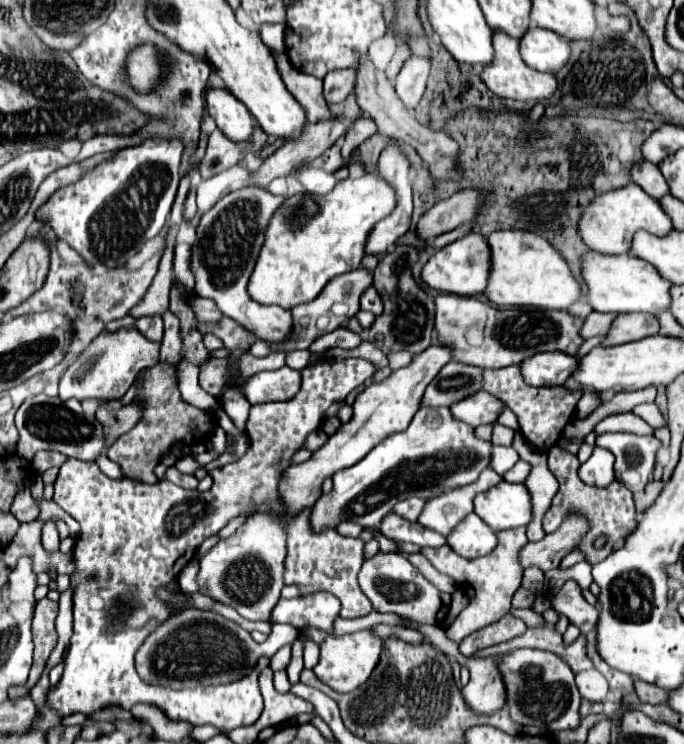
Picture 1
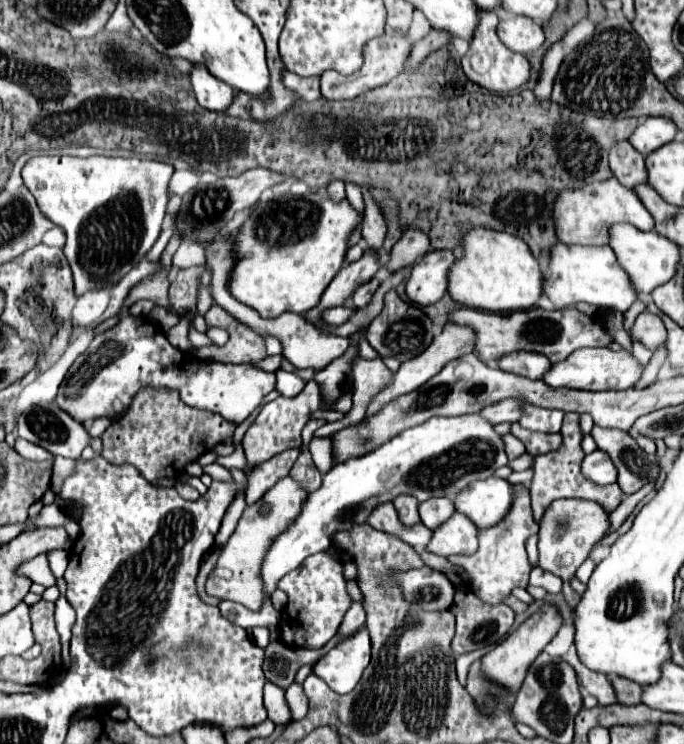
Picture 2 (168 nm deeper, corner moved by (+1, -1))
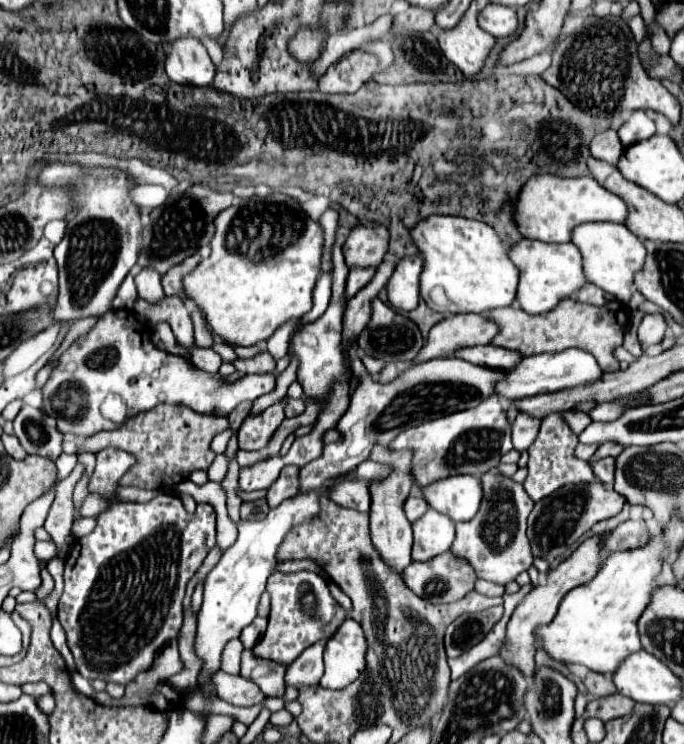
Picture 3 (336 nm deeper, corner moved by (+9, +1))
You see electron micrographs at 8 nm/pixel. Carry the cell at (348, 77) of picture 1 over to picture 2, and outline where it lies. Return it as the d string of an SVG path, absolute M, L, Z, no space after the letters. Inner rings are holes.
M401 31L389 35L381 35L365 45L365 61L363 67L353 75L337 75L335 71L325 71L321 75L321 95L329 101L343 101L343 99L355 99L375 87L385 85L387 81L395 79L403 71L403 63L411 50L411 42L407 34Z

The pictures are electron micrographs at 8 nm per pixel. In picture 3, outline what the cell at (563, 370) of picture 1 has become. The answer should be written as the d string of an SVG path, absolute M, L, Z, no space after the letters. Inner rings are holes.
M479 345L479 347L463 347L455 351L455 357L465 359L473 365L483 365L491 369L511 369L517 361L521 361L519 353L509 353L509 349L501 349L497 345Z

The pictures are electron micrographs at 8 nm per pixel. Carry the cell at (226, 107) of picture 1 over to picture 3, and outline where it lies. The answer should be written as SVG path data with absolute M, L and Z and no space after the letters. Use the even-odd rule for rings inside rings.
M179 37L171 43L171 49L165 59L165 71L175 83L191 85L211 85L215 77L215 65L195 37Z

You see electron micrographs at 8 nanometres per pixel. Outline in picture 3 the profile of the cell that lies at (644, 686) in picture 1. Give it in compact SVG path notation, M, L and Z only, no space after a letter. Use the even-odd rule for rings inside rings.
M587 673L583 683L585 683L587 693L591 697L605 697L605 695L617 691L617 689L613 689L611 677L609 675L601 675L601 673Z

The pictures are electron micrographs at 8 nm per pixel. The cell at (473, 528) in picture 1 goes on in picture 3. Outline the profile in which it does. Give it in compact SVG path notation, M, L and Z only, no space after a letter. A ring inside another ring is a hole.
M429 509L425 517L413 521L413 561L427 561L445 549L451 549L453 533L455 523Z

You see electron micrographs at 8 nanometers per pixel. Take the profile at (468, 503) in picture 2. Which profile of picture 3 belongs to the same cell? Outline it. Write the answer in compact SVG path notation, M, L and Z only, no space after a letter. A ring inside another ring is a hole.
M453 475L419 487L431 509L453 521L469 521L481 503L481 483L473 475Z

